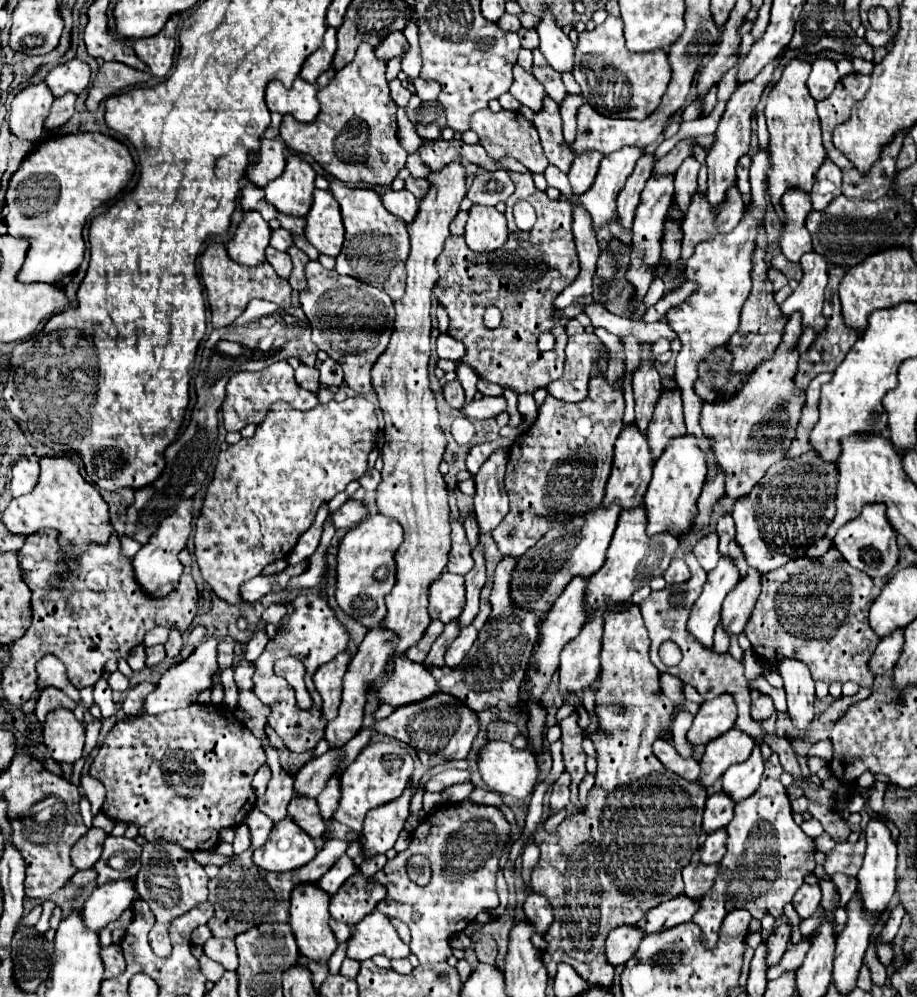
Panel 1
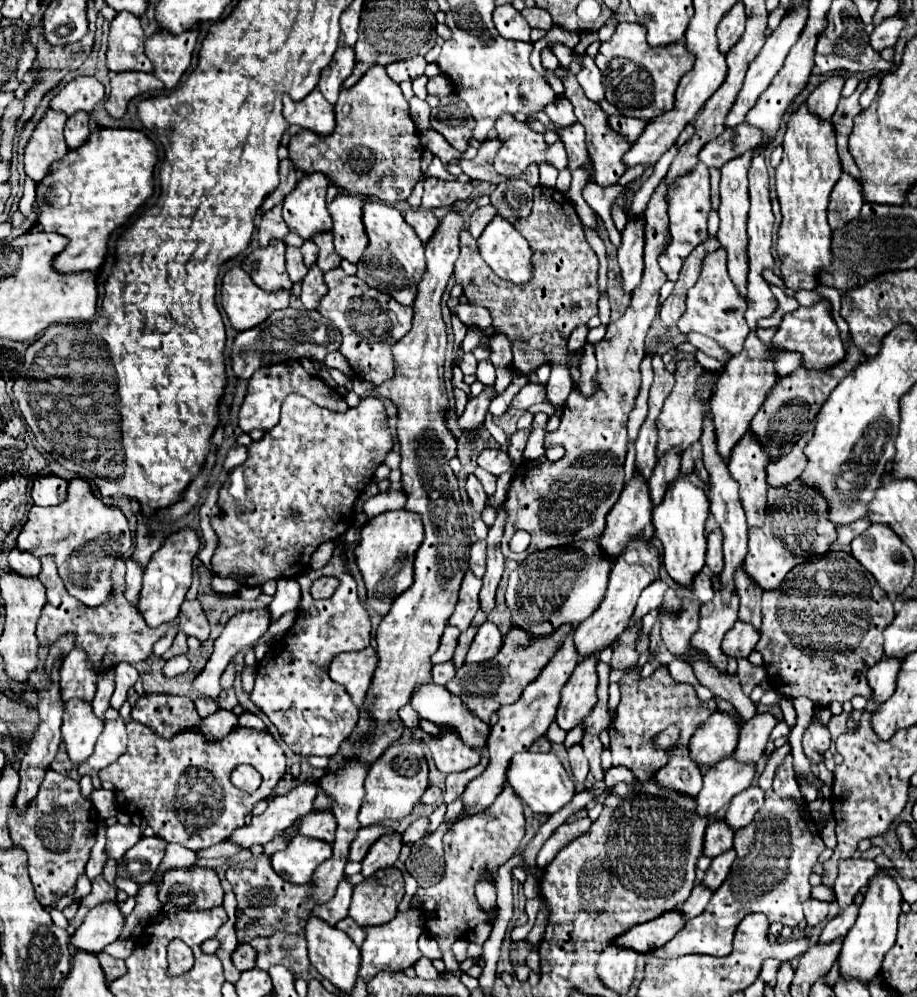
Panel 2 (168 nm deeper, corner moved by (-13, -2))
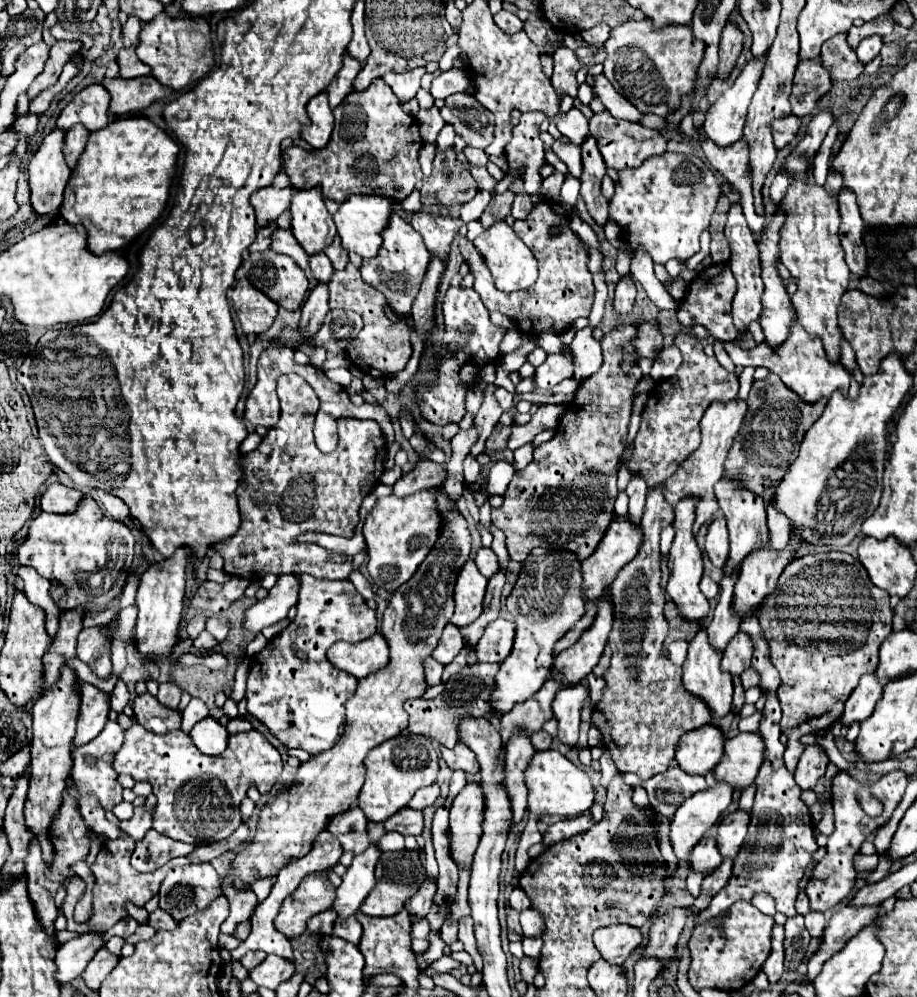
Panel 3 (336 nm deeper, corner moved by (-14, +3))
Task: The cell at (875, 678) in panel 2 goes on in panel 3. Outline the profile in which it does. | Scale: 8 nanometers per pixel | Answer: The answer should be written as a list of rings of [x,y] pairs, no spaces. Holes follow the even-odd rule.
[[[874,673],[862,675],[858,687],[852,691],[852,695],[846,701],[842,723],[850,725],[854,721],[864,721],[872,715],[876,703],[882,699],[882,683]]]

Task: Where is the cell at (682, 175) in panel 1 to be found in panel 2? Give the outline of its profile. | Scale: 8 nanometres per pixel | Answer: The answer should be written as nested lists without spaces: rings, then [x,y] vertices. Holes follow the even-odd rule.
[[[697,164],[689,174],[679,176],[675,180],[675,186],[669,186],[667,190],[667,204],[669,204],[669,232],[671,232],[671,242],[669,248],[659,256],[659,266],[665,272],[665,276],[673,282],[677,282],[683,260],[707,240],[707,218],[711,212],[711,202],[709,202],[709,170],[705,164]]]

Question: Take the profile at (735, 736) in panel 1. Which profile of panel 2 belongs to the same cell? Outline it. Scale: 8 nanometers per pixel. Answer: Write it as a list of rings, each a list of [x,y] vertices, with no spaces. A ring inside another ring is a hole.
[[[733,756],[717,762],[703,778],[703,788],[697,794],[697,816],[715,816],[723,806],[731,802],[731,798],[745,788],[751,786],[755,776],[755,766],[739,764]]]

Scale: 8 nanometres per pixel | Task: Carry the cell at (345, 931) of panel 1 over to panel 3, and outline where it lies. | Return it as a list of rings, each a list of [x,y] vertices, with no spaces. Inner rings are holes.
[[[350,915],[350,917],[346,917],[346,919],[336,919],[332,935],[342,937],[342,939],[358,945],[358,943],[360,943],[360,935],[362,935],[362,925],[358,923],[356,915]]]

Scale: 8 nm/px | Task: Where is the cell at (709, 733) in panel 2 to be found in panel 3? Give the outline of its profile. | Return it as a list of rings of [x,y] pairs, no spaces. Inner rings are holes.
[[[706,723],[694,731],[688,731],[678,741],[676,761],[684,771],[706,775],[714,771],[718,761],[724,755],[724,731],[718,725]]]

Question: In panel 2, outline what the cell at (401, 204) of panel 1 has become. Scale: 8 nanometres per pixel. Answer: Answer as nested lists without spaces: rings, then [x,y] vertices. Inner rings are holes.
[[[411,208],[405,214],[405,220],[409,222],[409,226],[417,232],[417,236],[421,238],[421,242],[429,242],[429,238],[435,234],[439,220],[435,218],[435,214],[431,210],[423,210],[423,208]]]

